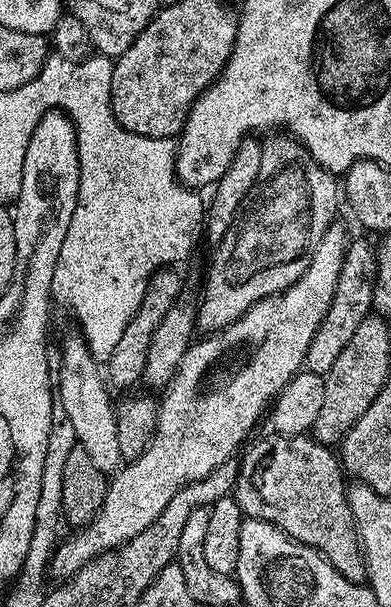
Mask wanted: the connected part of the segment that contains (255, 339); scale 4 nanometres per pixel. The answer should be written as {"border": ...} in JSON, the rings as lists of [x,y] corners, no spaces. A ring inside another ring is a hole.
{"border":[[[333,223],[326,235],[322,235],[322,243],[318,243],[310,267],[306,267],[306,271],[289,289],[277,293],[275,297],[267,297],[254,303],[254,307],[247,309],[237,321],[230,323],[225,329],[207,334],[203,338],[205,341],[197,340],[189,347],[178,371],[172,376],[172,382],[163,390],[164,398],[159,398],[160,414],[151,445],[144,449],[142,455],[138,455],[138,459],[127,462],[109,480],[106,499],[96,518],[89,525],[77,528],[73,537],[65,536],[57,544],[50,564],[53,578],[70,579],[86,562],[109,553],[119,545],[125,545],[162,513],[166,503],[174,499],[174,495],[183,485],[190,481],[201,481],[203,477],[210,475],[210,471],[237,456],[236,448],[240,444],[243,446],[253,436],[252,428],[259,423],[263,413],[265,416],[270,403],[276,400],[282,389],[290,383],[290,379],[294,379],[294,375],[305,368],[304,360],[306,351],[310,351],[310,339],[314,339],[334,299],[338,275],[342,271],[349,244],[350,236],[348,237],[347,231],[340,223]]]}

